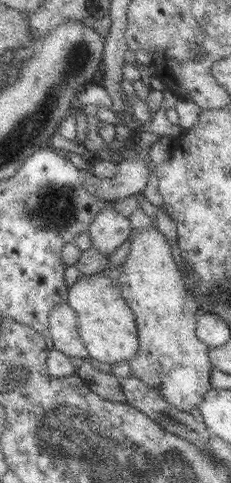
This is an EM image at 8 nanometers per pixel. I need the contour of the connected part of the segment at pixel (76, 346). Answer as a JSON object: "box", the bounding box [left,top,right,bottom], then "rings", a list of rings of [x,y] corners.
{"box":[48,300,90,359],"rings":[[[64,300],[50,313],[48,336],[65,355],[86,359],[90,355],[80,338],[77,322],[75,310]]]}

